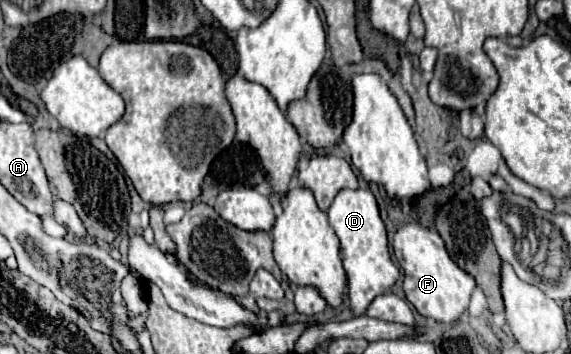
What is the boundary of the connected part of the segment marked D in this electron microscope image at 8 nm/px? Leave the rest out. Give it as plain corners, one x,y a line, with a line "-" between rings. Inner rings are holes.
342,189
336,199
332,201
328,209
330,217
330,227
338,235
342,247
342,265
348,275
348,299
354,315
362,315
370,301
388,291
396,279
400,277
398,267
392,263
390,253
388,253
388,241
386,241
386,229
378,213
376,199
370,189

